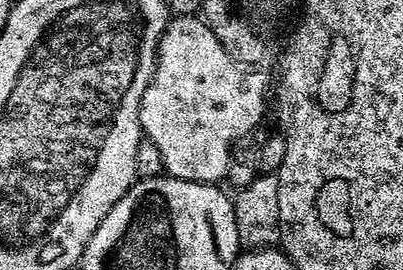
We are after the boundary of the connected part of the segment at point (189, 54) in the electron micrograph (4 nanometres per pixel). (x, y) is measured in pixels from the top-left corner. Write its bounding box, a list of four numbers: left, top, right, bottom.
[139,16,267,184]

